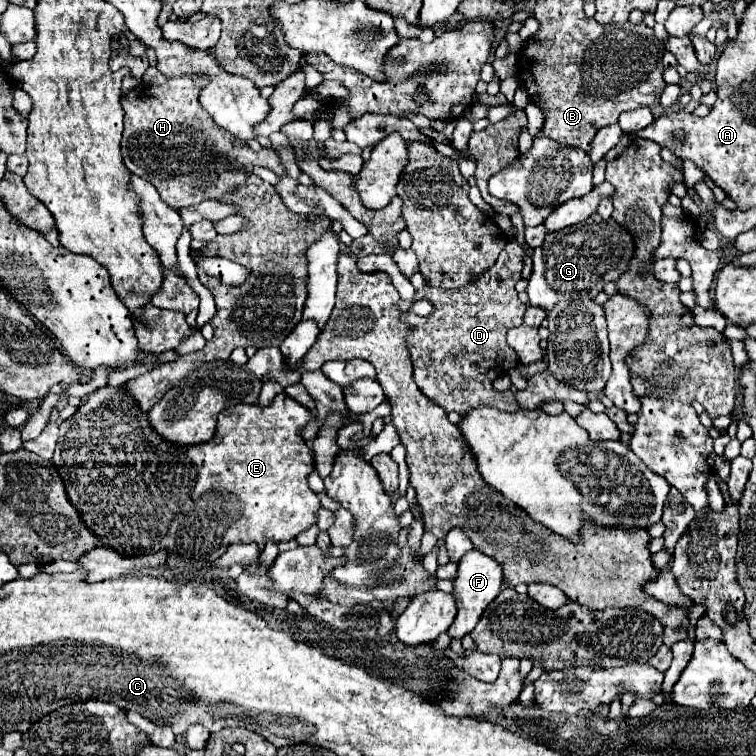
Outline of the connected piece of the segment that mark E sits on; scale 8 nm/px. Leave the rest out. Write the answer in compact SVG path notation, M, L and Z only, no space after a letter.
M105 385L105 387L99 387L97 391L93 391L91 395L87 395L83 405L77 409L77 413L59 425L57 449L55 449L55 455L51 461L57 467L63 483L65 483L65 493L73 501L73 507L81 513L81 519L85 521L85 525L89 529L93 529L93 535L99 539L97 545L117 549L119 553L125 553L129 557L133 553L157 553L157 551L165 549L167 551L167 569L171 569L177 579L185 579L201 569L211 567L227 551L227 547L233 543L257 543L259 549L263 549L267 541L273 541L273 543L291 541L315 523L315 513L321 505L319 505L319 497L307 485L307 477L315 469L315 461L313 461L311 445L307 445L307 441L301 435L303 427L311 419L313 419L313 413L309 409L305 409L301 403L293 401L285 393L279 393L269 407L239 403L239 405L231 405L229 409L221 411L215 437L211 441L207 441L205 445L189 445L189 447L187 445L173 445L171 441L165 441L163 437L159 437L155 433L155 429L149 425L147 413L137 409L137 401L133 401L133 397L125 389L125 385L117 385L117 387Z

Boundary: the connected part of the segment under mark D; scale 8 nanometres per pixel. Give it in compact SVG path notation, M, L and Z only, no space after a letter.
M511 239L489 273L481 275L475 283L451 291L437 287L415 291L413 299L431 299L435 311L429 317L419 317L413 311L401 315L401 321L411 329L405 345L415 367L415 383L447 413L457 411L463 415L481 405L499 411L519 411L515 395L511 391L495 391L493 381L519 365L519 357L507 345L505 335L511 327L523 323L525 305L515 291L515 283L521 279L523 257L523 247Z

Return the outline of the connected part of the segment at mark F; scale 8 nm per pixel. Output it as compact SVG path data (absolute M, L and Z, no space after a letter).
M477 549L463 555L463 559L459 561L457 579L455 579L455 587L453 587L453 599L457 603L457 617L451 625L451 629L447 631L451 639L463 639L467 633L471 633L475 629L485 607L499 595L501 583L503 583L503 573L501 573L501 567L497 565L497 561L485 557L483 553L477 553Z

